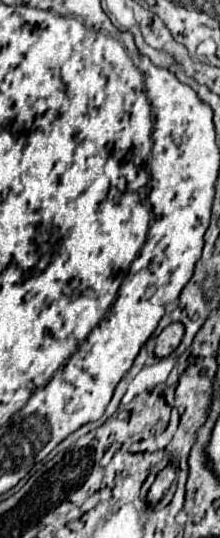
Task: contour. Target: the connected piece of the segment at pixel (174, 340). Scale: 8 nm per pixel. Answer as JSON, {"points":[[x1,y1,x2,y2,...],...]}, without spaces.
{"points":[[170,323,168,327,164,327,164,331,156,337,156,357,168,357,170,353,174,353,174,349,180,345,180,339,184,335,184,325,182,323]]}

